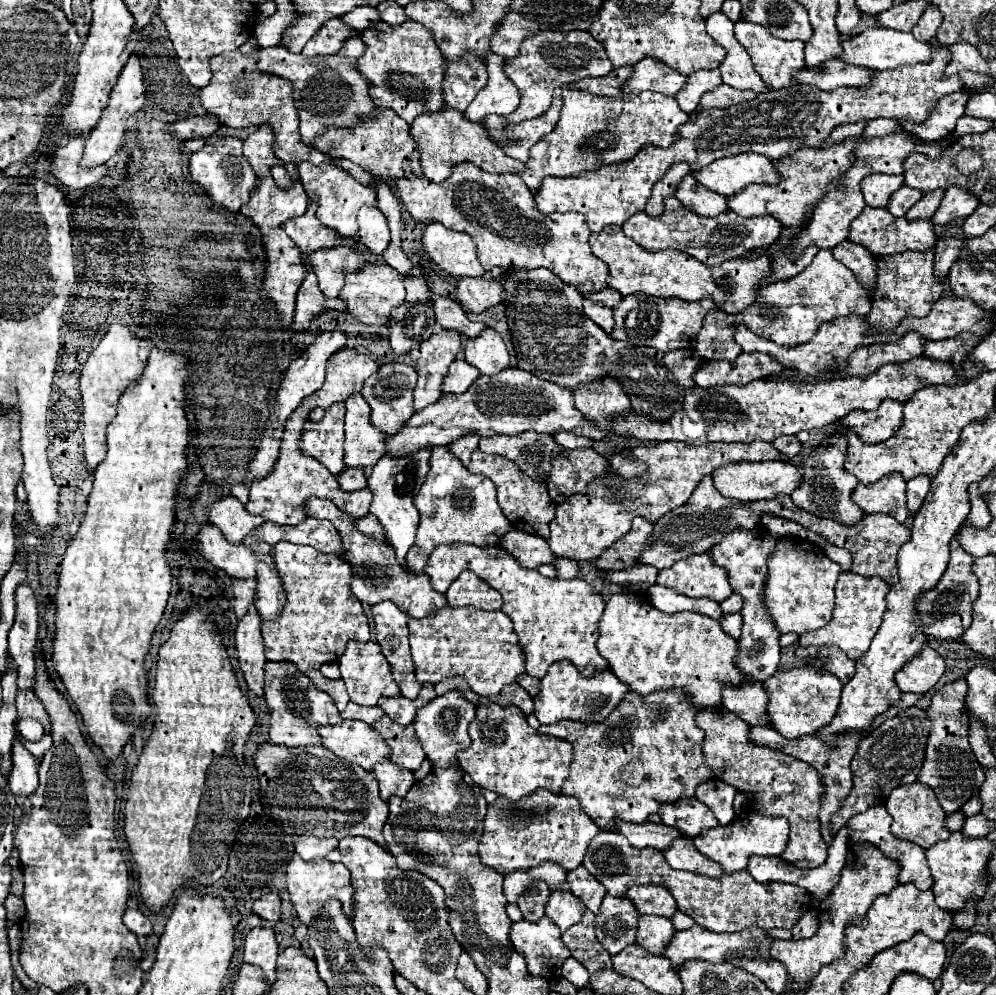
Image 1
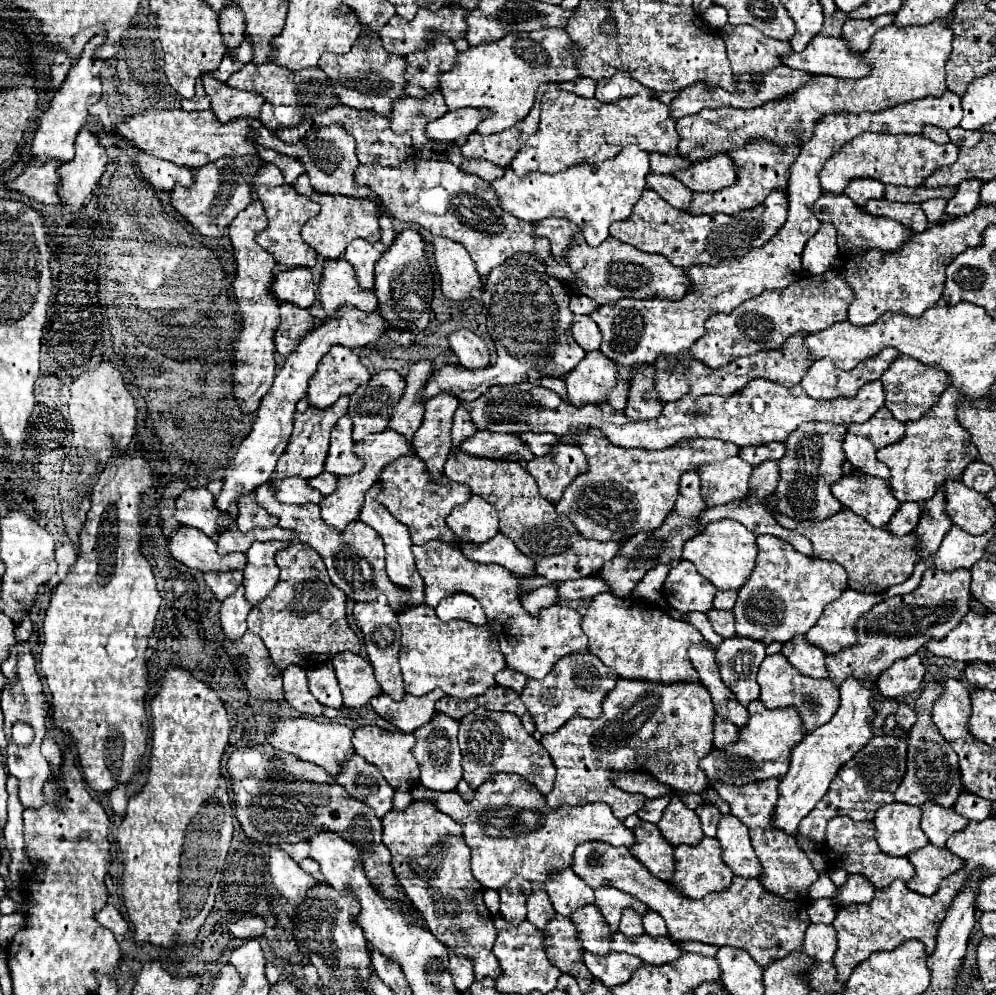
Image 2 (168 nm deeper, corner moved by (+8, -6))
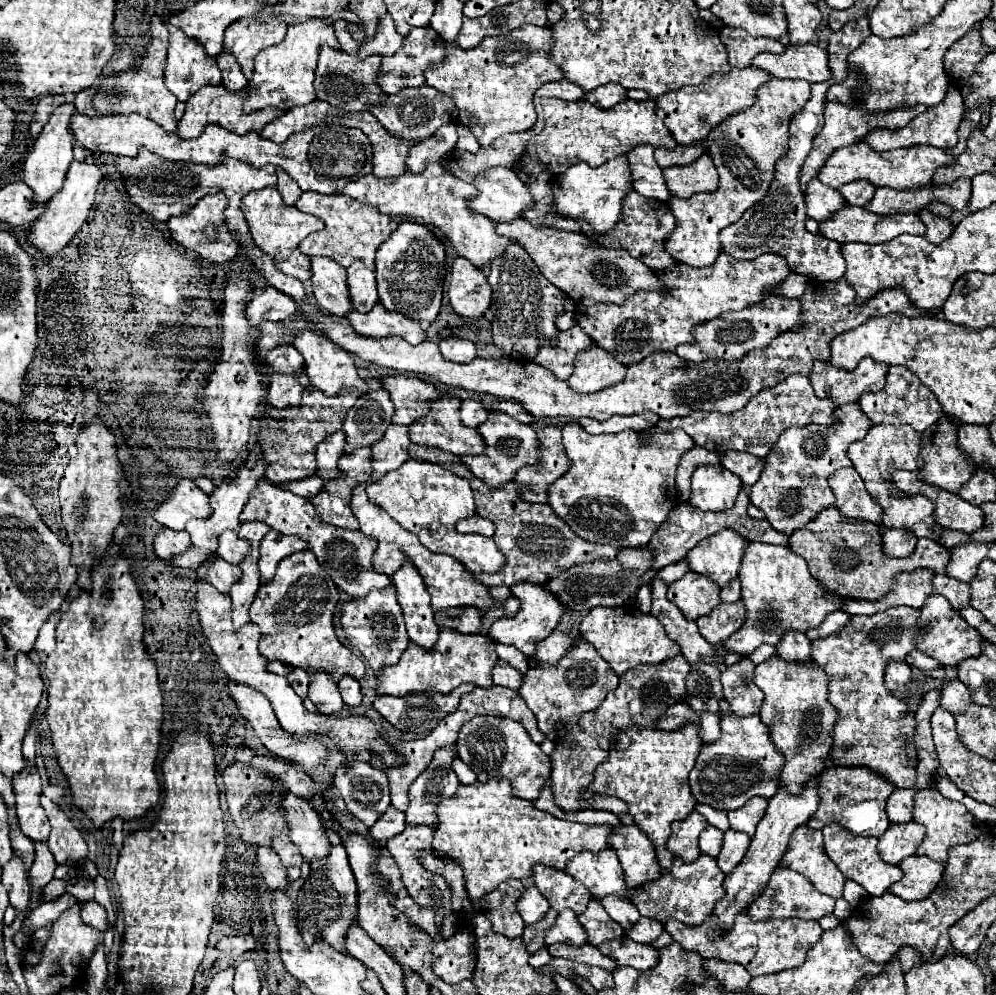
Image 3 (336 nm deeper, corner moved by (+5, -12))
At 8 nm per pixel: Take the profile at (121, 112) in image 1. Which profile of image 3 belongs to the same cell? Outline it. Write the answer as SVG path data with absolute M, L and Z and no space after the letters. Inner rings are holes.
M73 162L63 188L47 202L47 210L33 222L33 230L29 234L29 240L43 252L43 256L53 256L55 252L59 252L65 244L71 242L71 238L75 236L75 232L83 226L83 222L87 220L93 204L95 204L95 194L97 194L97 186L101 182L103 174L101 168L97 164L87 164L87 162Z

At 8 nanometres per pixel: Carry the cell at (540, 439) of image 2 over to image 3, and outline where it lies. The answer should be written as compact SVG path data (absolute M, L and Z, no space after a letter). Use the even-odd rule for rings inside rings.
M501 414L501 416L489 416L489 420L485 420L479 428L479 434L485 438L487 444L487 452L483 456L461 456L463 464L467 464L467 468L481 478L483 482L487 482L491 488L499 488L505 482L513 480L515 472L527 464L533 464L535 460L539 460L539 442L535 436L535 430L531 426L519 424L515 418Z

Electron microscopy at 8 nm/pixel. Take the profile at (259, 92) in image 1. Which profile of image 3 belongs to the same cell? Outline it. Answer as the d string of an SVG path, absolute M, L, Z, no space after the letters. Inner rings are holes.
M277 168L277 176L279 176L277 188L279 188L279 192L281 192L285 204L287 204L287 206L293 206L293 204L299 200L299 196L301 196L299 184L297 184L283 168Z

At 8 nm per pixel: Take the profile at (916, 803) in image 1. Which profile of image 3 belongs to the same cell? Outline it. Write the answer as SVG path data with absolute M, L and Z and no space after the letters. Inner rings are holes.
M919 822L891 824L879 838L879 854L887 864L899 864L903 858L915 854L915 848L923 842L925 828Z

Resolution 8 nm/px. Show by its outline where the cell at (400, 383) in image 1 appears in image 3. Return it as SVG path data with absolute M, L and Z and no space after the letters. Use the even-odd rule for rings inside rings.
M379 388L359 396L355 406L347 412L343 432L355 446L371 446L383 438L383 432L391 424L395 408L387 390Z

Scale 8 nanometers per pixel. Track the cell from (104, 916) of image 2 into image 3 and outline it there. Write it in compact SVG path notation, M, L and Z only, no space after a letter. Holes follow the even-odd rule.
M95 900L91 902L85 902L83 904L83 912L81 912L81 918L85 924L97 928L99 932L107 932L109 930L109 920L107 920L107 912L103 906L99 906Z

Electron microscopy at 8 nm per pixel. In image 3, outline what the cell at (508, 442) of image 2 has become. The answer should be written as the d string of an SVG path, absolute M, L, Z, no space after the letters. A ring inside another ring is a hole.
M445 396L431 404L431 412L411 424L411 442L435 446L457 456L483 454L483 438L479 432L459 422L459 404L461 400L455 396Z

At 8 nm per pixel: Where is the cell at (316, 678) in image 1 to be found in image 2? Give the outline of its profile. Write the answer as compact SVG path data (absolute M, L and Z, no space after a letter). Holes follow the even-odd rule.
M292 664L284 670L282 676L284 676L286 702L302 714L320 716L322 714L322 704L310 694L310 690L306 686L306 672L300 666Z

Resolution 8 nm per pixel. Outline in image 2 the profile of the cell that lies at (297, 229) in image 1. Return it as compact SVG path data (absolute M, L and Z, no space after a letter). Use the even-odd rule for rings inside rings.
M264 164L258 170L258 174L252 180L252 190L256 192L256 198L262 202L264 212L268 216L268 228L256 234L256 242L264 250L268 250L276 258L276 262L284 268L314 268L318 262L318 254L312 248L304 246L300 232L302 232L302 226L320 212L320 206L310 198L296 194L296 190L284 182L284 176L280 174L280 170L276 170L276 166L270 166L270 164Z

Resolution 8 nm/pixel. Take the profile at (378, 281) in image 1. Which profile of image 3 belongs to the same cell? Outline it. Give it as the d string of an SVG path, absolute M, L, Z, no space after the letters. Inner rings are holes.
M313 256L311 258L311 282L313 294L319 302L319 308L333 314L345 316L351 312L351 294L347 292L347 270L331 258Z

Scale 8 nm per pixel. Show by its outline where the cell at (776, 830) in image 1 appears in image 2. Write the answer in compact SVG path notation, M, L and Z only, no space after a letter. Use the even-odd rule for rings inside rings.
M704 838L698 846L686 846L686 844L676 846L674 860L676 860L674 876L668 880L668 884L672 884L682 896L692 900L700 900L710 892L726 890L734 878L732 870L724 866L724 860L720 858L720 844L714 838Z

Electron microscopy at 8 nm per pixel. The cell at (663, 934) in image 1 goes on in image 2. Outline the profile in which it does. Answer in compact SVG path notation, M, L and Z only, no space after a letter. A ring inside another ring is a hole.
M630 906L624 908L624 912L622 912L622 918L620 918L620 932L622 932L624 936L628 936L628 938L644 934L642 916L640 916L636 910L632 910Z

